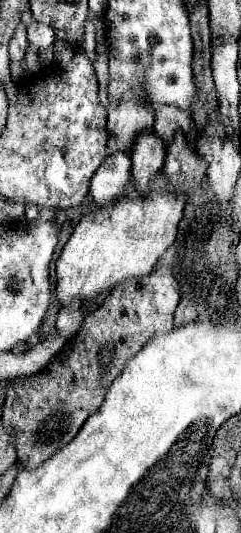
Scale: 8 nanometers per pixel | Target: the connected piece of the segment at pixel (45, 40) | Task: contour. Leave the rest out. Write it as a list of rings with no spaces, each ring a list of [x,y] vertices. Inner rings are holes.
[[[33,21],[27,29],[27,35],[29,35],[29,45],[35,49],[35,51],[45,51],[53,45],[55,41],[55,31],[51,25],[47,23],[39,23],[39,21]]]

